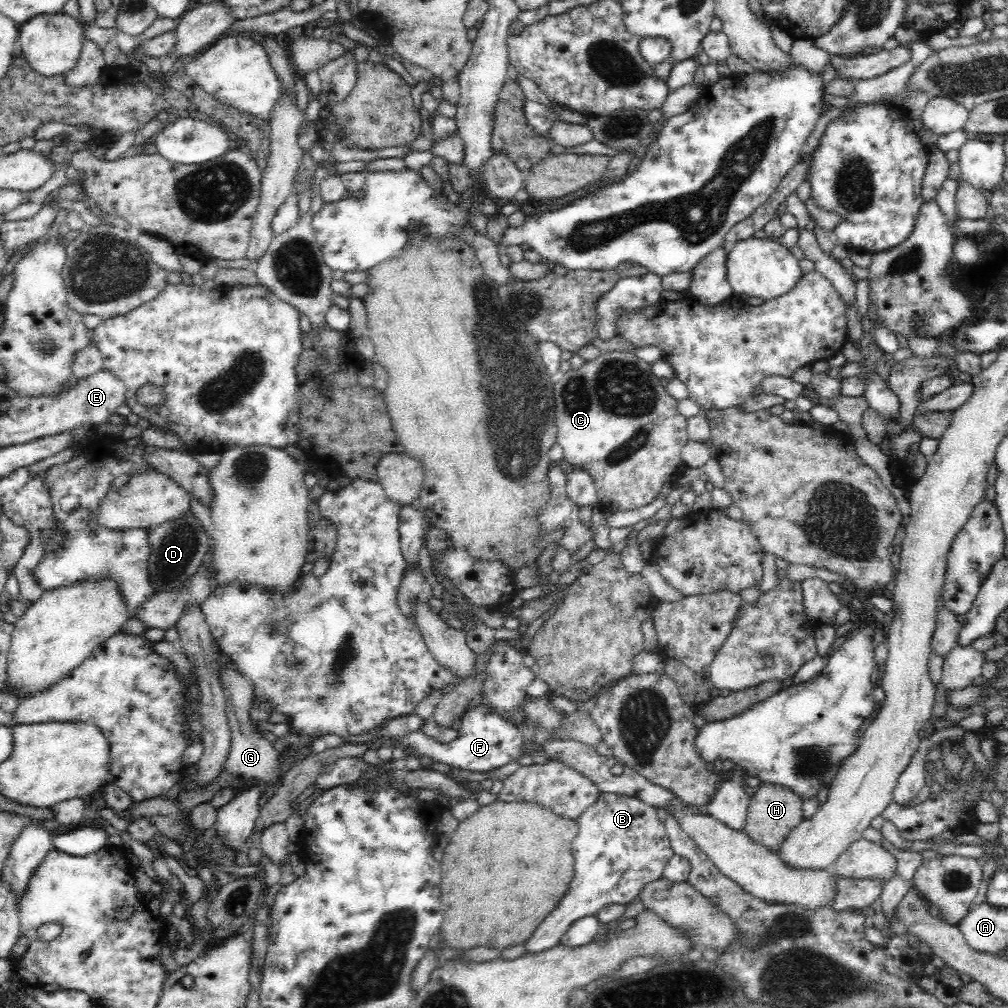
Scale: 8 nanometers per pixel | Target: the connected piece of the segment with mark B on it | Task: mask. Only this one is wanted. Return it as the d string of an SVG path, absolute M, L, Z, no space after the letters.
M601 793L598 800L583 811L577 821L579 830L573 840L574 844L572 844L574 858L576 858L576 876L574 876L566 896L558 904L558 908L542 922L542 926L536 930L536 934L530 940L526 940L527 952L535 953L554 948L560 942L560 938L568 932L568 928L573 922L584 916L596 915L596 912L604 906L611 904L624 906L628 902L632 902L650 882L663 878L666 864L674 854L664 823L656 816L656 809L638 798Z

